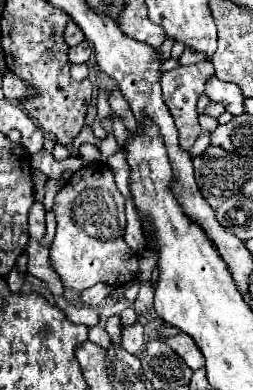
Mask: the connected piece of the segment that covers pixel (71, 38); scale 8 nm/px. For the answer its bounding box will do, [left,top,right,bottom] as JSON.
[66,20,84,46]

